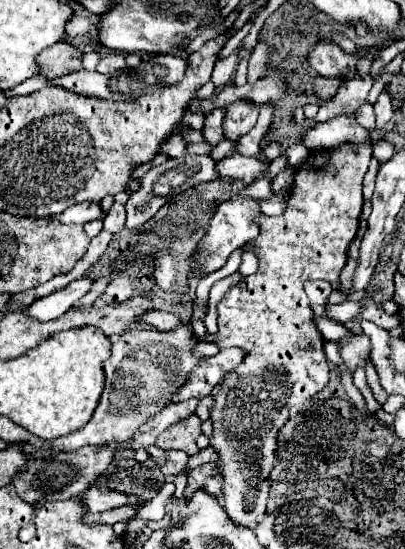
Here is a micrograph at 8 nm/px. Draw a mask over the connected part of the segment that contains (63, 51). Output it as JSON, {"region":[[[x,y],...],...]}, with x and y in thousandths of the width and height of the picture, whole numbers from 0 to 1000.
{"region":[[[143,75],[114,93],[104,93],[89,104],[89,115],[99,118],[99,137],[114,140],[143,140],[163,137],[163,129],[193,129],[198,126],[198,97],[183,82],[163,75]]]}

